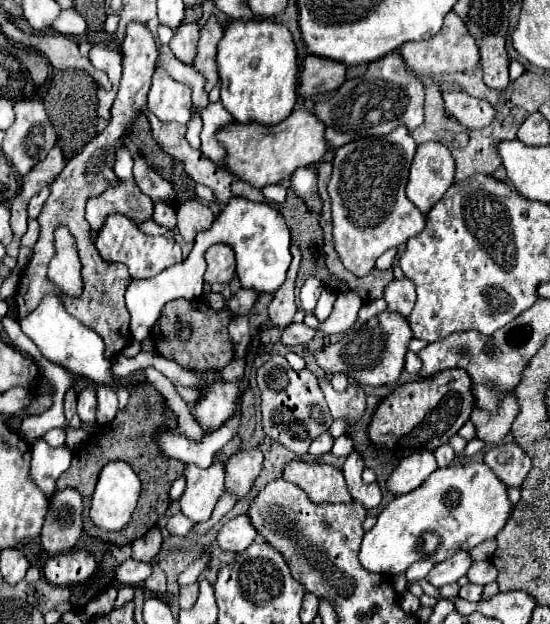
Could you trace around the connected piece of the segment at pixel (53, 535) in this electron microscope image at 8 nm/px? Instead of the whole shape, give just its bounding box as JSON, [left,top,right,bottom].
[41,488,83,554]

